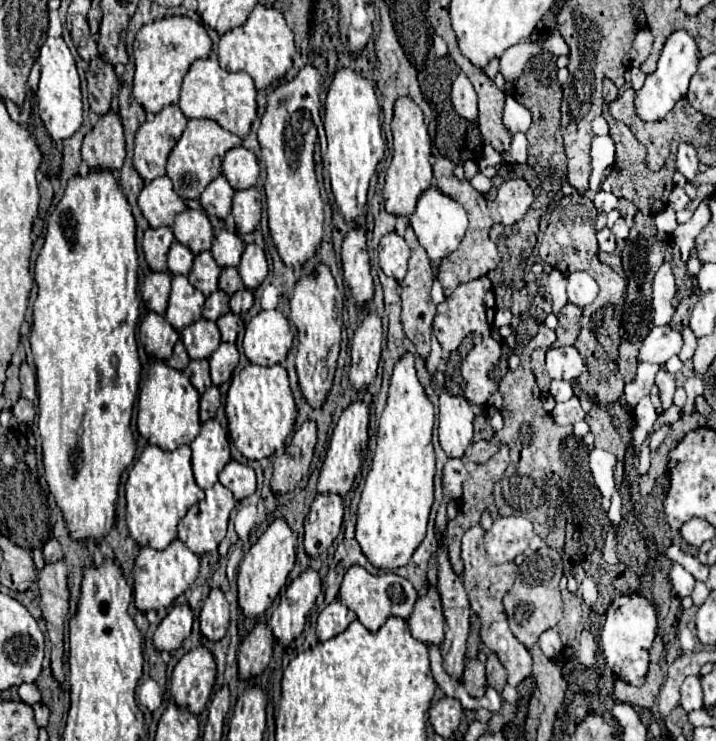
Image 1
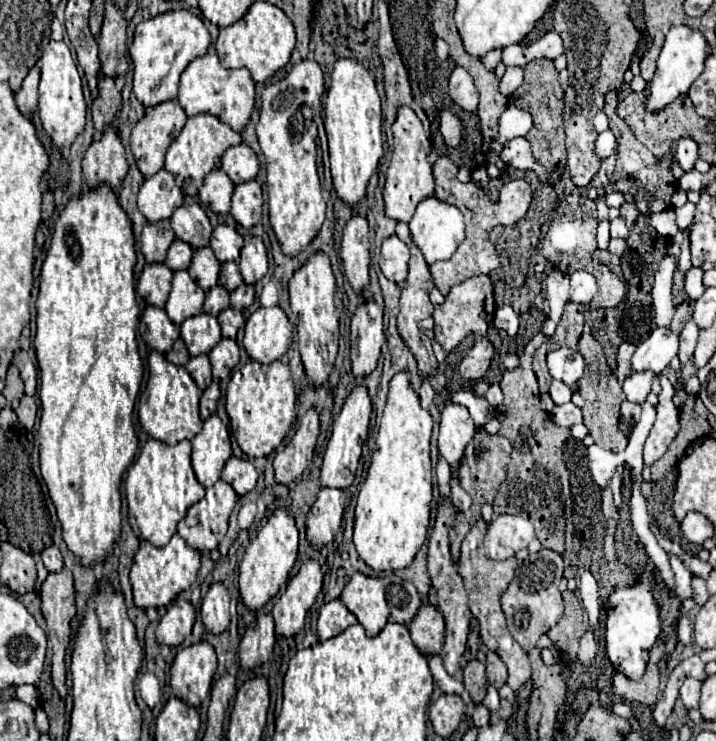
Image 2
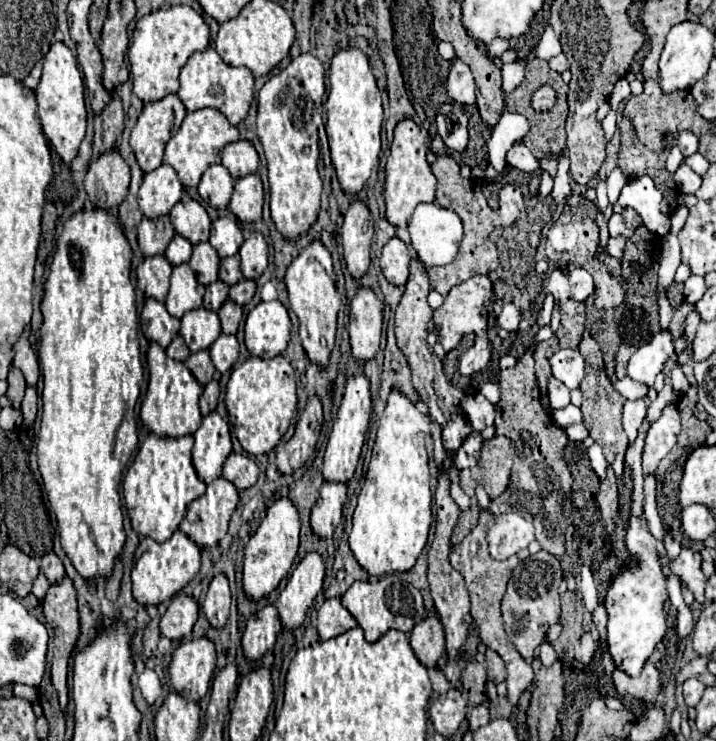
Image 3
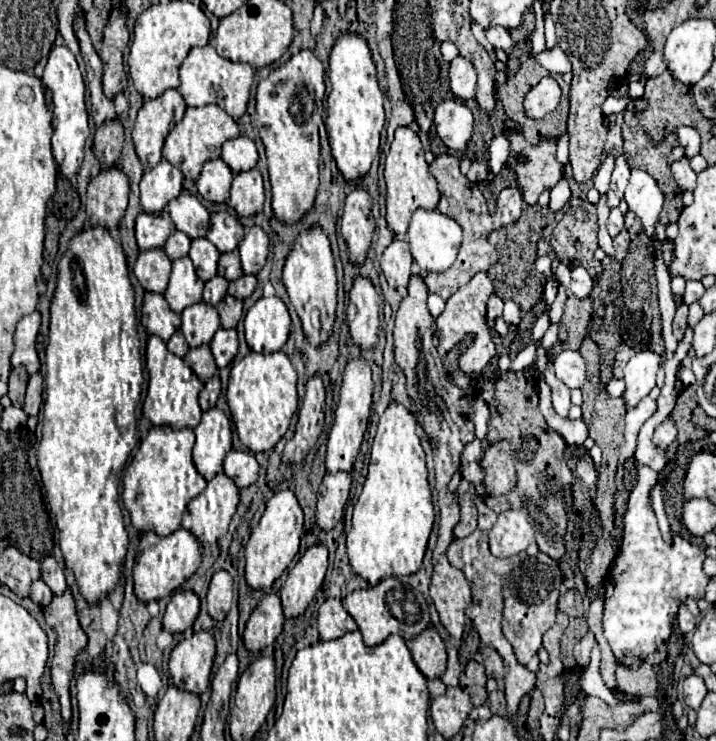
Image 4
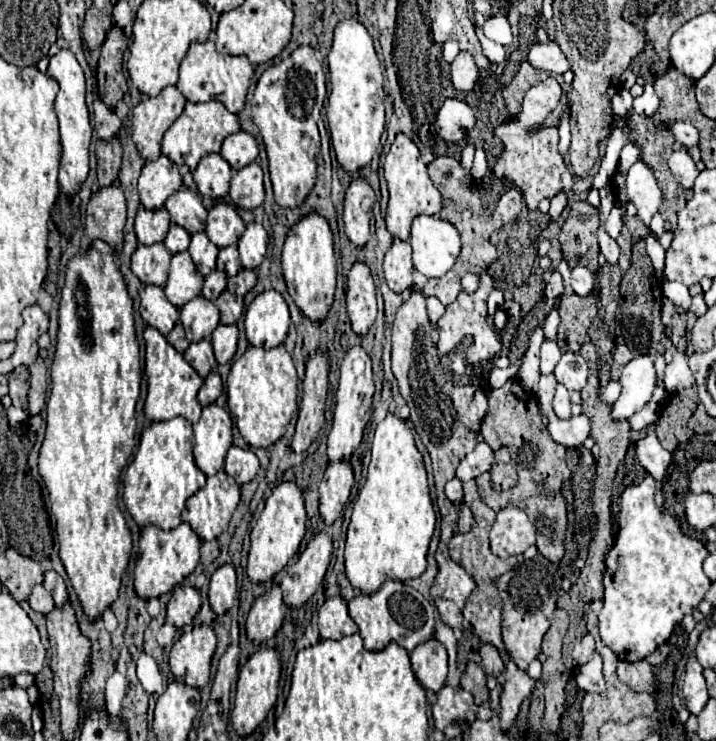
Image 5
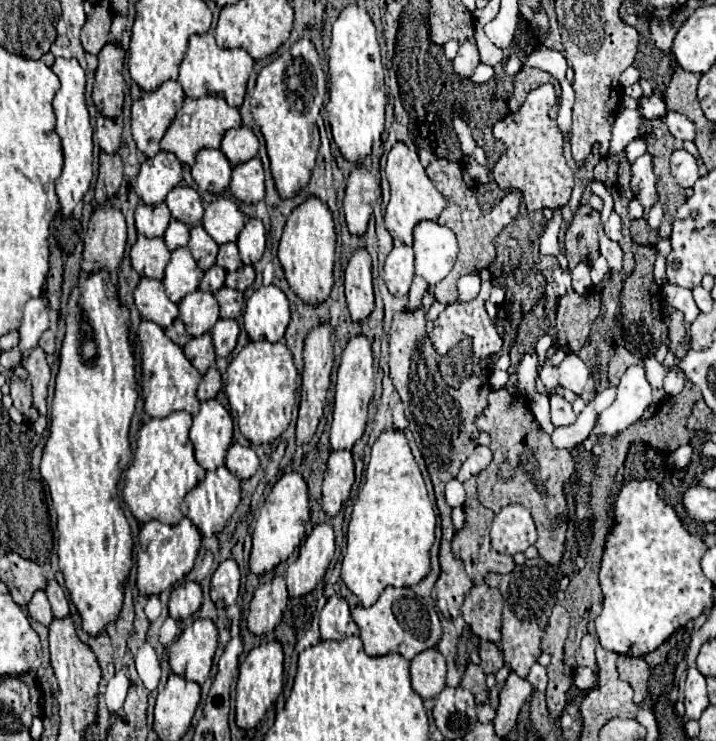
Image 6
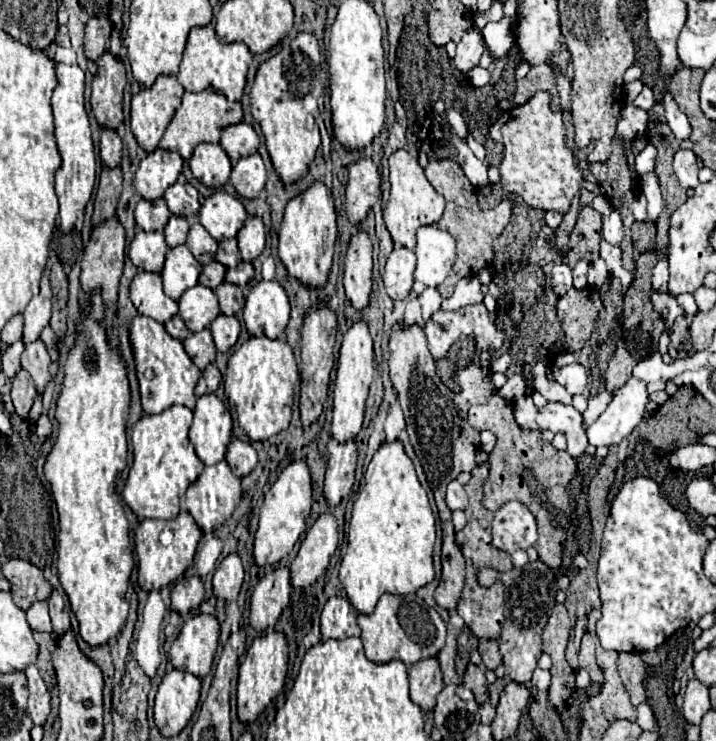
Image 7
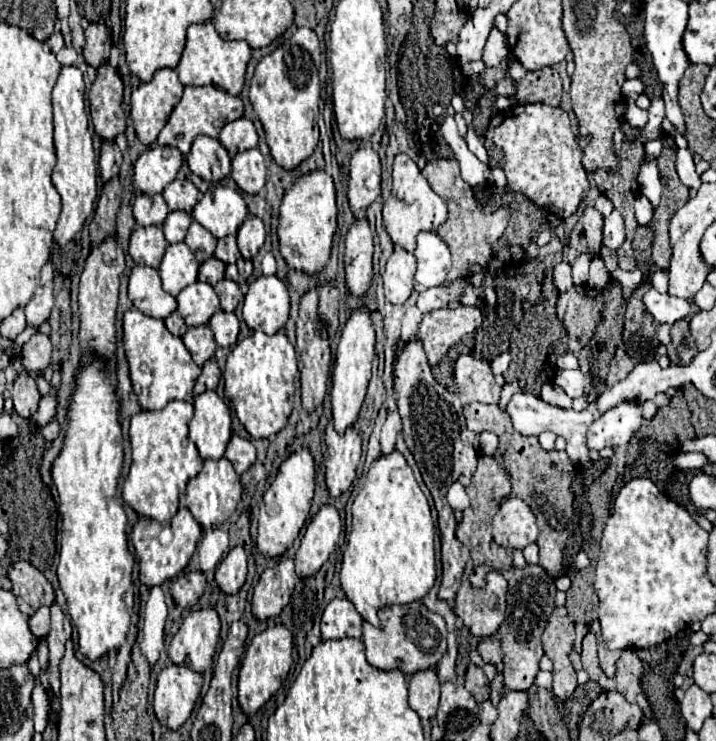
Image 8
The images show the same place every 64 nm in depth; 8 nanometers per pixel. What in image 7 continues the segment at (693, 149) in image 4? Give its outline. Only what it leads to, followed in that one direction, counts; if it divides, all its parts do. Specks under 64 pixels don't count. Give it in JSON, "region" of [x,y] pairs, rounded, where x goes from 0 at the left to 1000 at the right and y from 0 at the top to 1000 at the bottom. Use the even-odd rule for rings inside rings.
{"region":[[[927,124],[927,132],[925,132],[925,143],[927,143],[927,157],[930,157],[930,165],[936,170],[936,175],[941,178],[941,184],[947,189],[958,189],[964,184],[964,167],[961,167],[961,159],[955,151],[950,151],[947,140],[941,138],[941,130],[936,124]]]}

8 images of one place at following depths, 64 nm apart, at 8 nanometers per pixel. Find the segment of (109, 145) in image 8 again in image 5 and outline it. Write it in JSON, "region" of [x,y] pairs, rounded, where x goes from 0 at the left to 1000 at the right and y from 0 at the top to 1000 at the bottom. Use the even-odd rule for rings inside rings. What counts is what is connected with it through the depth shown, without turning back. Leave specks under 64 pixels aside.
{"region":[[[131,127],[131,175],[134,175],[137,186],[156,189],[159,184],[165,184],[168,170],[170,170],[170,162],[159,154],[159,148],[145,143],[137,135],[137,130]]]}

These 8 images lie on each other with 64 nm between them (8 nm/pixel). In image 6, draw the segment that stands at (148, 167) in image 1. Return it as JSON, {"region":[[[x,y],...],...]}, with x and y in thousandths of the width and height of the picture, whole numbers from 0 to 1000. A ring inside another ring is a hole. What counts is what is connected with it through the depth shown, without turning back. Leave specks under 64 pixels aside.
{"region":[[[246,108],[223,113],[212,124],[201,124],[184,140],[184,184],[204,211],[218,211],[223,205],[223,189],[243,162],[246,151],[254,146],[257,121]]]}

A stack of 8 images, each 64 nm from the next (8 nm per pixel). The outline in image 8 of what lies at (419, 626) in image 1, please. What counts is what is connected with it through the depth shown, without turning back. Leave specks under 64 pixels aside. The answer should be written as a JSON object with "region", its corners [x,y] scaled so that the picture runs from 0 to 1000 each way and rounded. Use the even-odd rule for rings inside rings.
{"region":[[[592,904],[573,915],[573,955],[587,966],[589,974],[598,974],[609,966],[615,945],[615,920],[609,904]]]}

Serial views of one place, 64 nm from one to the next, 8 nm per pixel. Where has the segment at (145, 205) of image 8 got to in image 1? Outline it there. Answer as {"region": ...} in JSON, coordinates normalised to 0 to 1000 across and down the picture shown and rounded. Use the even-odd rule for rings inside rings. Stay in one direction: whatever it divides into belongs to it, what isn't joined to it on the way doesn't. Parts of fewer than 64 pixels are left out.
{"region":[[[237,305],[207,308],[201,313],[198,337],[201,337],[204,354],[212,364],[232,364],[232,343],[235,343],[240,327],[243,327],[243,316],[240,316]]]}

